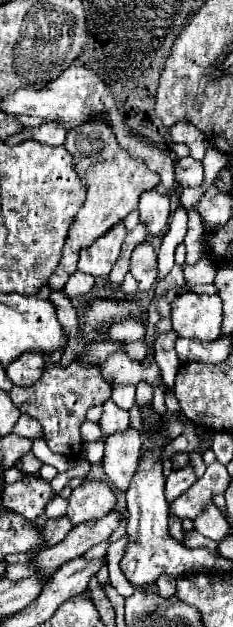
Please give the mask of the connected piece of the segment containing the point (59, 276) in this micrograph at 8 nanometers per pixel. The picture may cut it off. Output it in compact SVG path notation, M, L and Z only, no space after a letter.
M100 115L98 119L90 119L68 131L68 139L64 145L74 155L76 171L82 177L82 181L86 183L88 195L86 195L84 207L78 211L78 215L70 227L70 233L76 233L76 235L70 235L66 239L60 263L48 281L50 289L62 289L70 275L77 270L78 253L80 253L80 249L88 247L88 243L90 243L88 237L82 233L106 233L114 223L122 221L132 209L138 207L138 197L144 191L148 191L160 183L158 173L150 171L144 161L132 157L118 145L112 125L106 121L108 119L104 119L104 115Z

